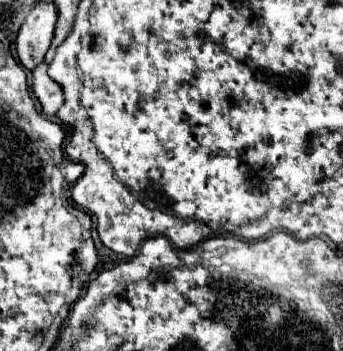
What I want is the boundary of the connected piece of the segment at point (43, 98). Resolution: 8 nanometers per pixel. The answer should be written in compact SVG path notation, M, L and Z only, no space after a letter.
M46 63L38 65L38 69L34 69L34 73L32 73L32 77L34 77L32 89L34 89L36 99L40 101L40 111L46 117L54 117L58 113L58 109L62 107L62 103L64 103L64 91L54 79L48 77L46 69L48 69Z

